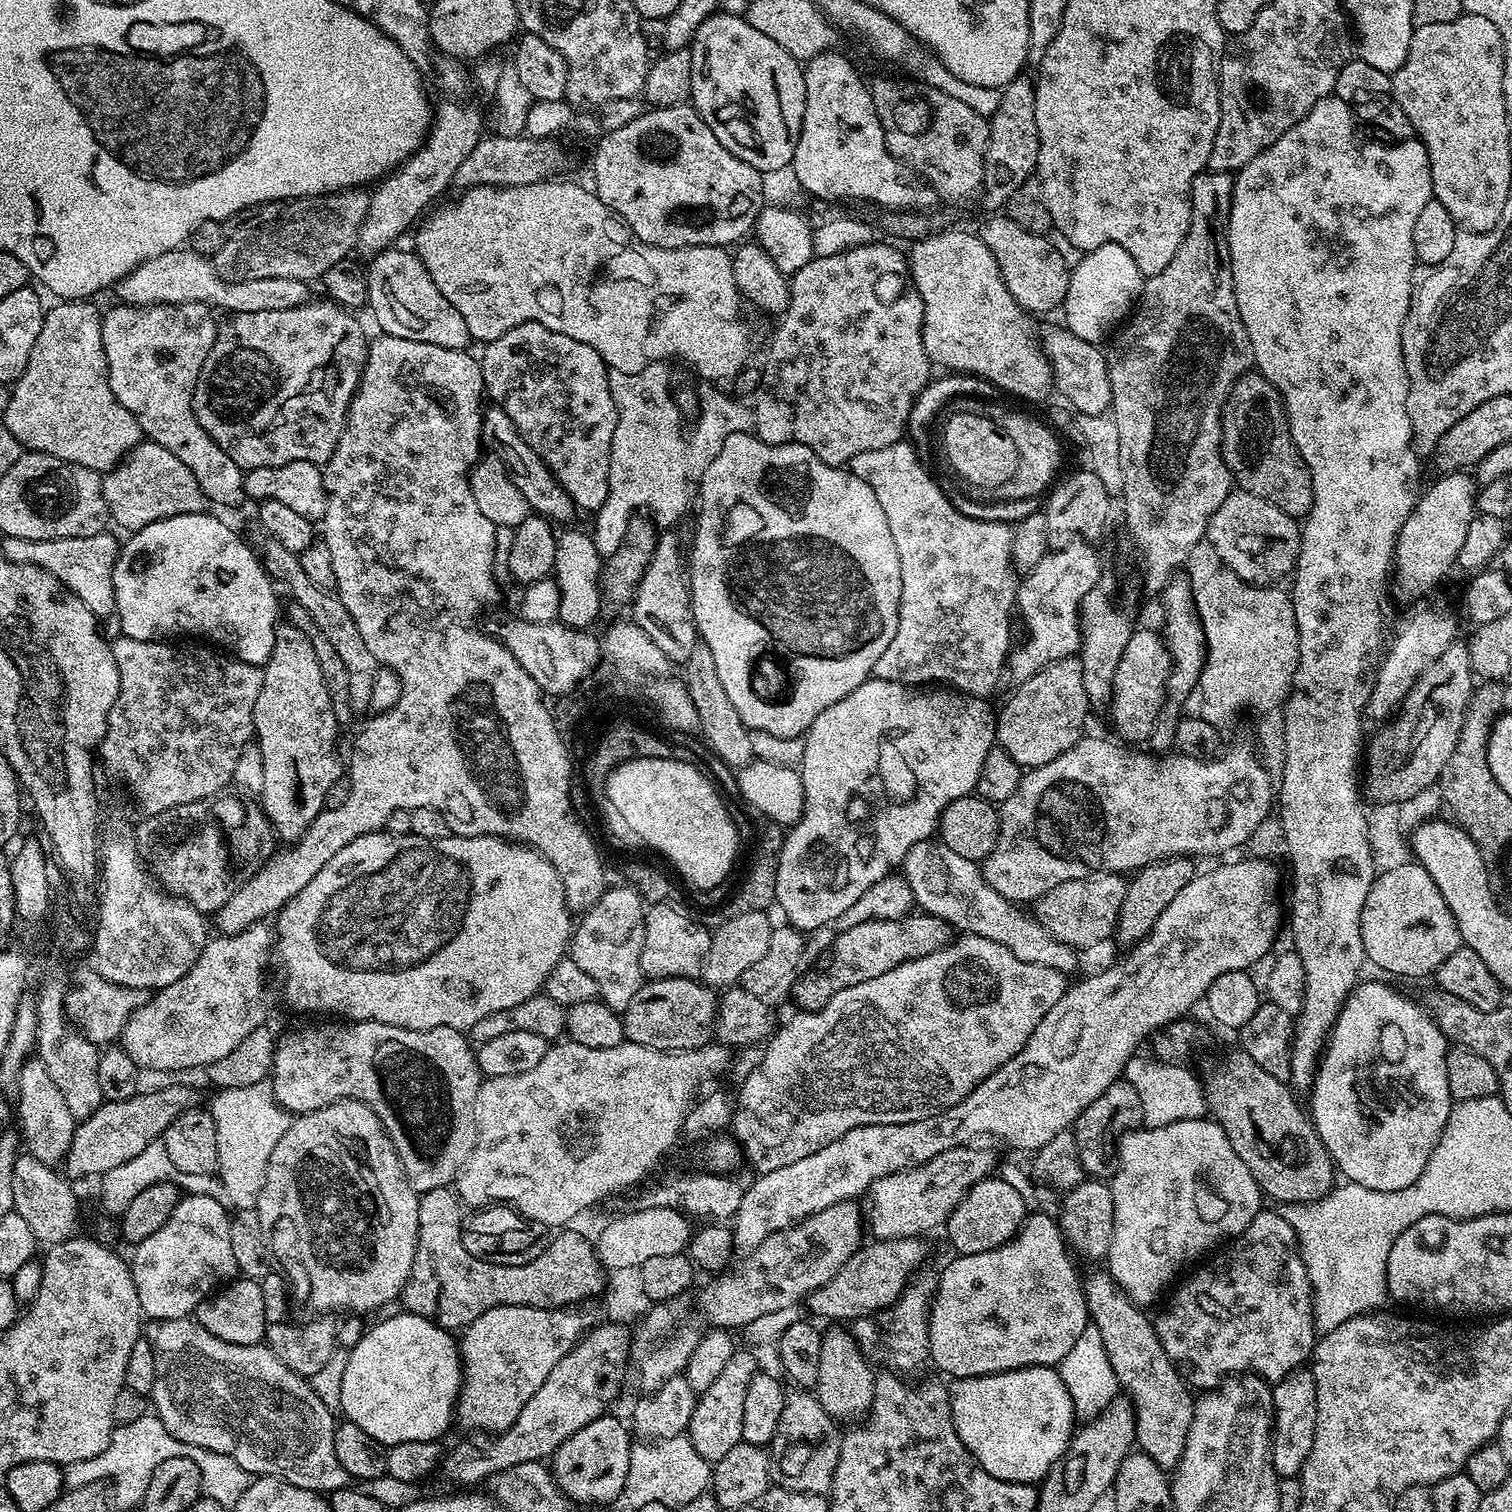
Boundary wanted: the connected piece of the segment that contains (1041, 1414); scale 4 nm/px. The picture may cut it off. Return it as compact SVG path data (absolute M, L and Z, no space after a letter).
M1055 1367L1015 1368L993 1376L965 1376L950 1388L952 1425L980 1467L1013 1484L1040 1482L1068 1451L1076 1409Z

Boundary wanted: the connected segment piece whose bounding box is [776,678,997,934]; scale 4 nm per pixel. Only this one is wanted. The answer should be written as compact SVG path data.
M869 678L865 680L862 686L855 688L846 698L842 698L838 702L834 702L834 706L830 706L826 710L822 710L822 714L818 714L818 718L814 718L814 722L809 726L806 735L803 737L805 742L805 754L804 759L800 761L798 765L798 771L801 779L804 781L804 812L801 814L801 818L795 824L791 825L790 831L784 837L784 845L780 848L780 861L778 861L778 882L776 883L776 904L778 908L784 911L783 919L787 923L791 924L793 928L800 929L805 934L811 934L816 931L817 928L823 928L831 925L836 921L840 915L846 910L850 910L850 906L854 906L854 902L858 902L858 898L862 898L862 894L866 890L870 890L870 886L874 886L874 882L878 882L882 877L889 875L893 871L895 866L903 865L904 859L907 856L907 852L916 843L922 843L924 841L931 841L933 837L937 835L938 825L940 822L940 815L944 813L944 807L947 806L952 800L957 800L963 796L969 795L975 789L978 782L978 774L982 770L982 762L986 762L986 754L996 744L996 718L997 713L991 712L983 703L983 699L968 699L963 695L957 694L955 691L946 690L950 692L920 692L919 687L909 686L901 683L897 679L877 679Z

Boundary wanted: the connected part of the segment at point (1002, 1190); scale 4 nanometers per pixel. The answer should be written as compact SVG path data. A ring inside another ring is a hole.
M999 1178L979 1180L974 1187L958 1202L958 1206L948 1216L946 1231L948 1240L961 1256L982 1254L1000 1248L1016 1237L1024 1224L1024 1217L1029 1215L1029 1205L1014 1190L1014 1186Z

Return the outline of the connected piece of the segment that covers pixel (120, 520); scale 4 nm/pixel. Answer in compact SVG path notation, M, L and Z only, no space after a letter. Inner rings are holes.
M151 442L137 444L115 468L103 473L102 479L111 523L121 524L129 533L166 518L207 513L210 508L208 495L198 486L198 478L194 478L190 469L179 458L174 458L166 446Z

